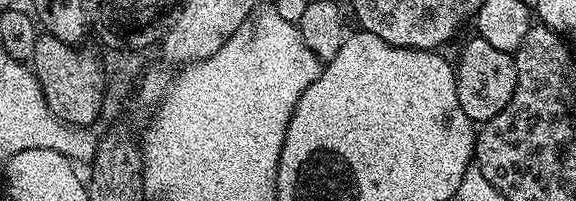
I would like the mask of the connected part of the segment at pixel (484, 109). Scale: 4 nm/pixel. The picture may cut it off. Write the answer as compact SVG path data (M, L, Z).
M471 35L471 40L462 48L462 54L456 59L456 94L460 98L460 110L468 114L475 125L486 124L508 102L512 102L512 94L516 94L516 62L511 53L499 50L484 42L484 38Z

